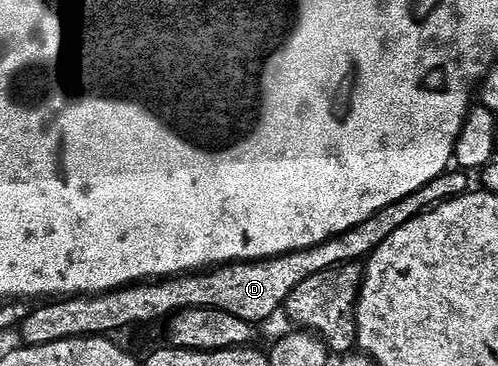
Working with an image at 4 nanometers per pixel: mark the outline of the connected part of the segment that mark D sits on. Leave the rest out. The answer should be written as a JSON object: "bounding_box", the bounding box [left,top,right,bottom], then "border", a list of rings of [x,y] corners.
{"bounding_box":[24,169,470,347],"border":[[[450,169],[445,174],[435,177],[423,189],[411,193],[411,197],[403,197],[395,205],[387,205],[379,213],[363,221],[355,229],[347,229],[347,233],[336,235],[325,243],[308,247],[302,251],[292,251],[279,255],[276,259],[259,259],[252,263],[226,263],[220,267],[198,271],[187,275],[171,275],[168,279],[150,279],[144,283],[131,283],[128,287],[120,287],[114,291],[105,291],[102,295],[71,295],[57,297],[52,301],[37,305],[34,312],[24,321],[24,346],[38,347],[51,345],[55,341],[68,339],[88,339],[90,337],[113,337],[116,331],[125,331],[128,327],[137,327],[140,323],[157,323],[168,320],[179,311],[191,309],[219,309],[223,313],[231,313],[235,317],[243,317],[243,321],[254,325],[262,325],[276,311],[280,312],[285,303],[307,281],[307,277],[315,277],[315,273],[323,273],[332,267],[344,263],[361,263],[368,260],[395,229],[407,225],[424,211],[430,211],[445,203],[448,199],[457,199],[470,190],[470,176],[461,169]]]}

